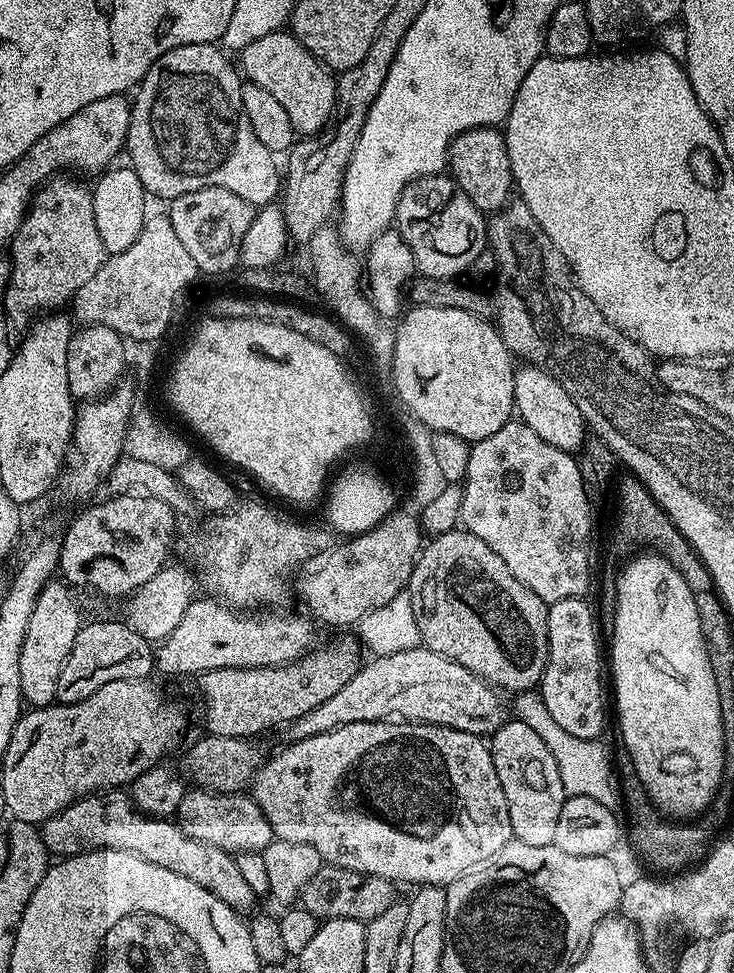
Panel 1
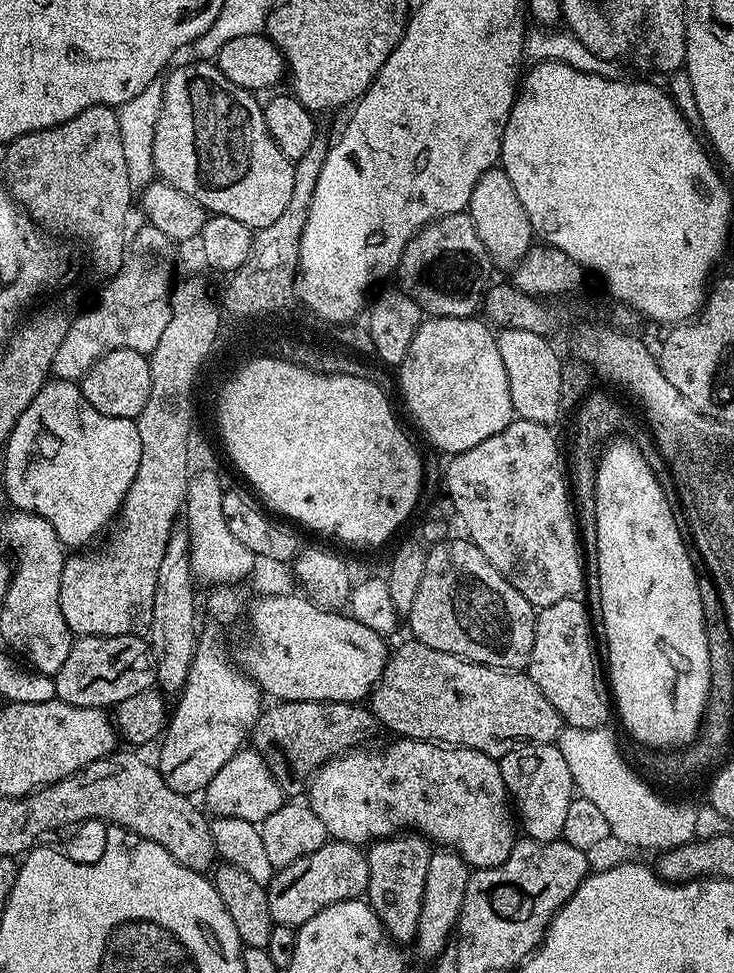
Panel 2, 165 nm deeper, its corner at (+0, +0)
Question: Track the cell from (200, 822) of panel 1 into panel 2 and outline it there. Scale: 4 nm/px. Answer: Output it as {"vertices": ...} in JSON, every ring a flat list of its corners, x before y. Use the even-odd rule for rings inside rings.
{"vertices":[[245,746,210,778,208,787,203,789,202,797,208,803,207,811,213,817,246,818,246,822,261,824,274,810,286,803,286,793,283,786,272,777,268,769,268,761,255,747],[212,811,212,812,211,812]]}

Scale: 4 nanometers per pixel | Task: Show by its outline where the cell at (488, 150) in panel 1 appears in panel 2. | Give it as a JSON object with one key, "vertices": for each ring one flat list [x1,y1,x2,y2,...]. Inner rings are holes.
{"vertices":[[491,168,478,178,466,211,474,222,474,230,478,230,478,238,482,238,482,246,486,246,486,254,497,269,515,269,534,246,532,223,503,168]]}

